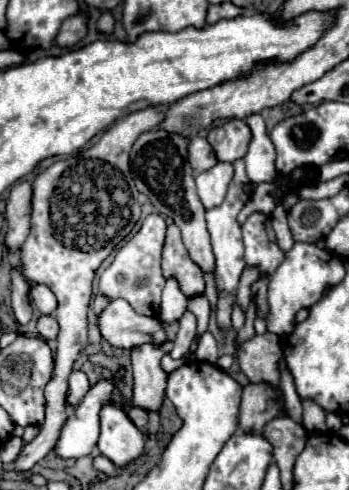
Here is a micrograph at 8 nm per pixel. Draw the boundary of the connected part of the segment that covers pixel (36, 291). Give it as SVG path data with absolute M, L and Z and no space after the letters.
M34 284L30 288L30 300L42 314L52 314L56 310L56 296L44 284Z

